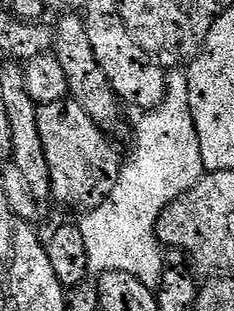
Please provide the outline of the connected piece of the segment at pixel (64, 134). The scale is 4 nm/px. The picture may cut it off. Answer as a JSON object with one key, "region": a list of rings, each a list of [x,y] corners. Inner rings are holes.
{"region":[[[73,99],[58,100],[48,104],[40,104],[37,107],[37,134],[41,134],[41,146],[45,150],[45,162],[49,162],[49,174],[51,175],[51,194],[57,201],[60,200],[67,208],[79,208],[78,210],[90,210],[101,206],[101,202],[113,190],[113,186],[119,177],[121,167],[121,155],[111,137],[103,133],[77,106]]]}

